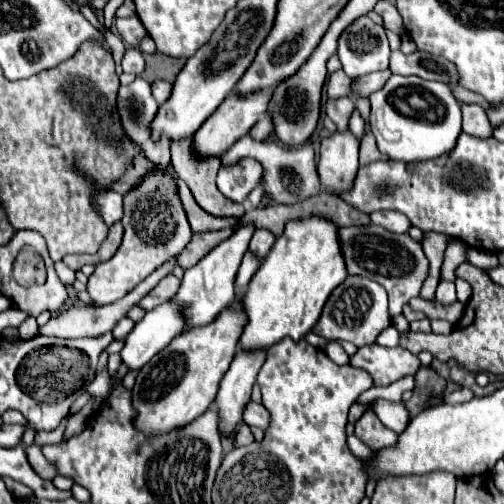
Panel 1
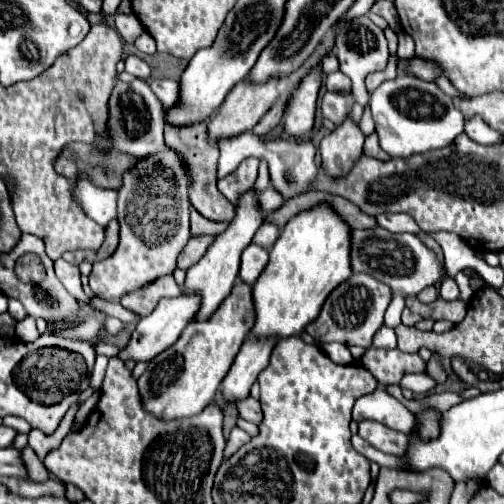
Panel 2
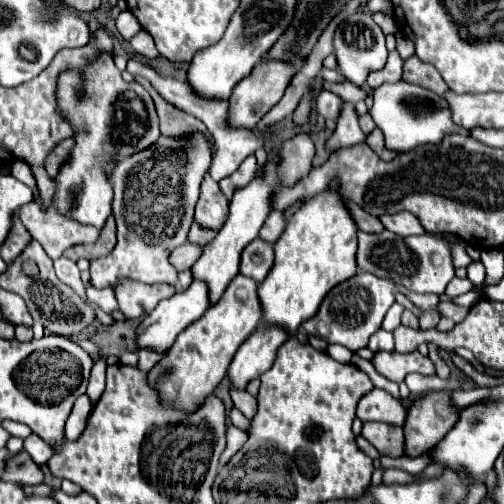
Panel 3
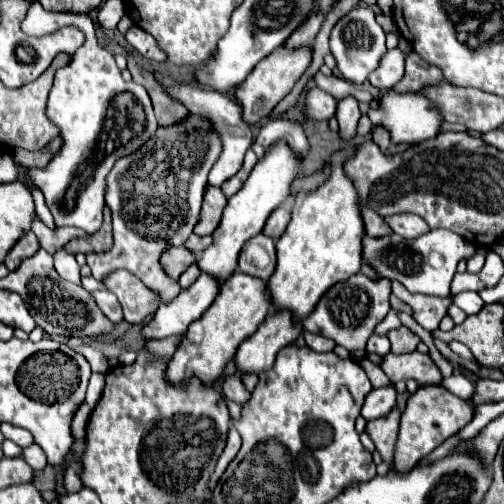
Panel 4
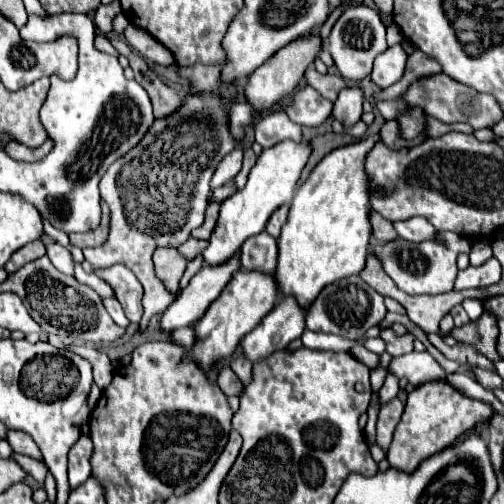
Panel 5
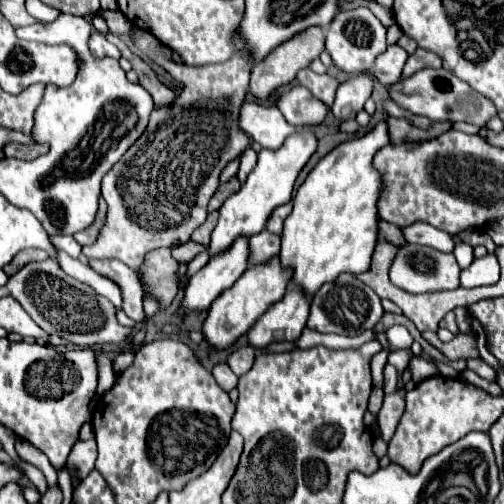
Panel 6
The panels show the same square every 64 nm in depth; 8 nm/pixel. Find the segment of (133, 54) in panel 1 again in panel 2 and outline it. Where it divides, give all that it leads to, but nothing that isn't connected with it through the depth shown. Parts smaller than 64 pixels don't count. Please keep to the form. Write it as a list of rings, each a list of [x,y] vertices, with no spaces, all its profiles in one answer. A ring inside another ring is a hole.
[[[130,56],[126,60],[126,72],[136,76],[136,78],[144,78],[144,80],[150,78],[150,66],[142,58],[138,58],[138,56]]]

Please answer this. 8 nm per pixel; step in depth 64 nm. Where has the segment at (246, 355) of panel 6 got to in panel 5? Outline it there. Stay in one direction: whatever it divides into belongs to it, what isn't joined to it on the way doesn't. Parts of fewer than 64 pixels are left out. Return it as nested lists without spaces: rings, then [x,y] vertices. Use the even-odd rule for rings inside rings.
[[[240,355],[231,364],[232,370],[244,385],[250,383],[252,380],[252,366],[252,363],[244,355]]]

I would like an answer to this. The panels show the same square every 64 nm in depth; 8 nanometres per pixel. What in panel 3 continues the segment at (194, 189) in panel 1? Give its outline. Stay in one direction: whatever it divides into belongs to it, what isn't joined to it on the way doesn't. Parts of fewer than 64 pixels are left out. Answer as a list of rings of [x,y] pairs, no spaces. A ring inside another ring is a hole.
[[[134,76],[134,80],[144,84],[144,88],[148,88],[148,92],[156,104],[156,112],[160,116],[160,132],[164,136],[178,138],[178,136],[186,136],[188,132],[194,132],[194,130],[206,132],[206,126],[200,120],[196,120],[192,114],[188,114],[180,108],[172,108],[172,104],[166,104],[166,100],[152,88],[152,84],[144,76]],[[206,174],[200,188],[200,200],[196,206],[196,224],[202,228],[218,230],[228,216],[228,200],[220,192],[218,184]]]

